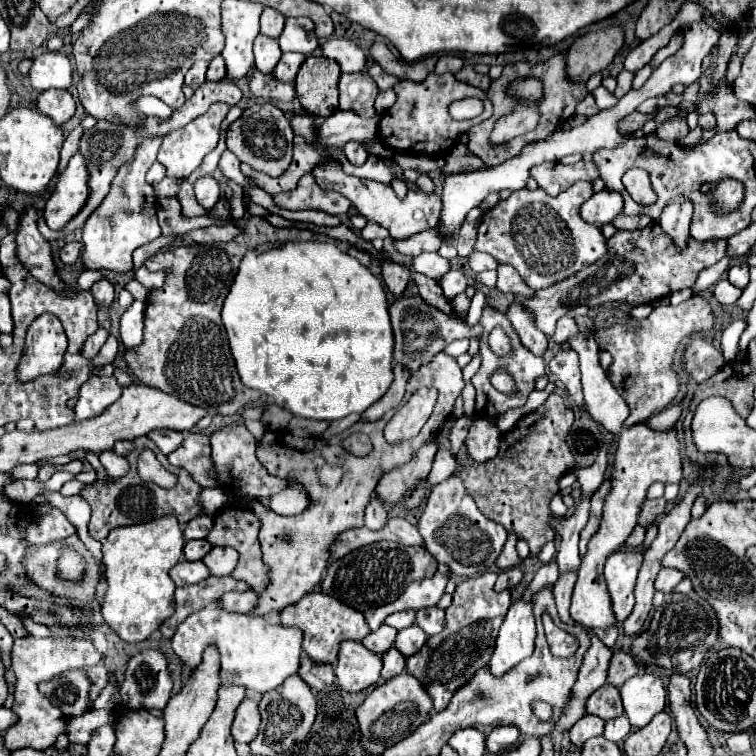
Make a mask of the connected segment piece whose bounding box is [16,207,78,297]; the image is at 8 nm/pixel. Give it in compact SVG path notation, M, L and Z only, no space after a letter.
M28 207L26 213L22 215L20 221L20 229L16 233L16 241L18 241L18 257L24 263L24 267L44 285L48 285L54 291L62 291L68 297L76 295L76 285L64 283L58 277L56 271L56 263L52 257L52 247L50 243L40 235L38 227L36 227L36 219L38 213L34 207Z

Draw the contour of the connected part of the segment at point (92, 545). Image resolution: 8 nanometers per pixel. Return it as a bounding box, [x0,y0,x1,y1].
[46,493,102,561]

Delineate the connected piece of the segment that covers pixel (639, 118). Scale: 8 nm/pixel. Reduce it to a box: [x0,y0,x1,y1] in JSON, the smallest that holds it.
[618,111,654,131]

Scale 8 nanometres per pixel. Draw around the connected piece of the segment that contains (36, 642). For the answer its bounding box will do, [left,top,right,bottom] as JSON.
[4,635,104,751]

